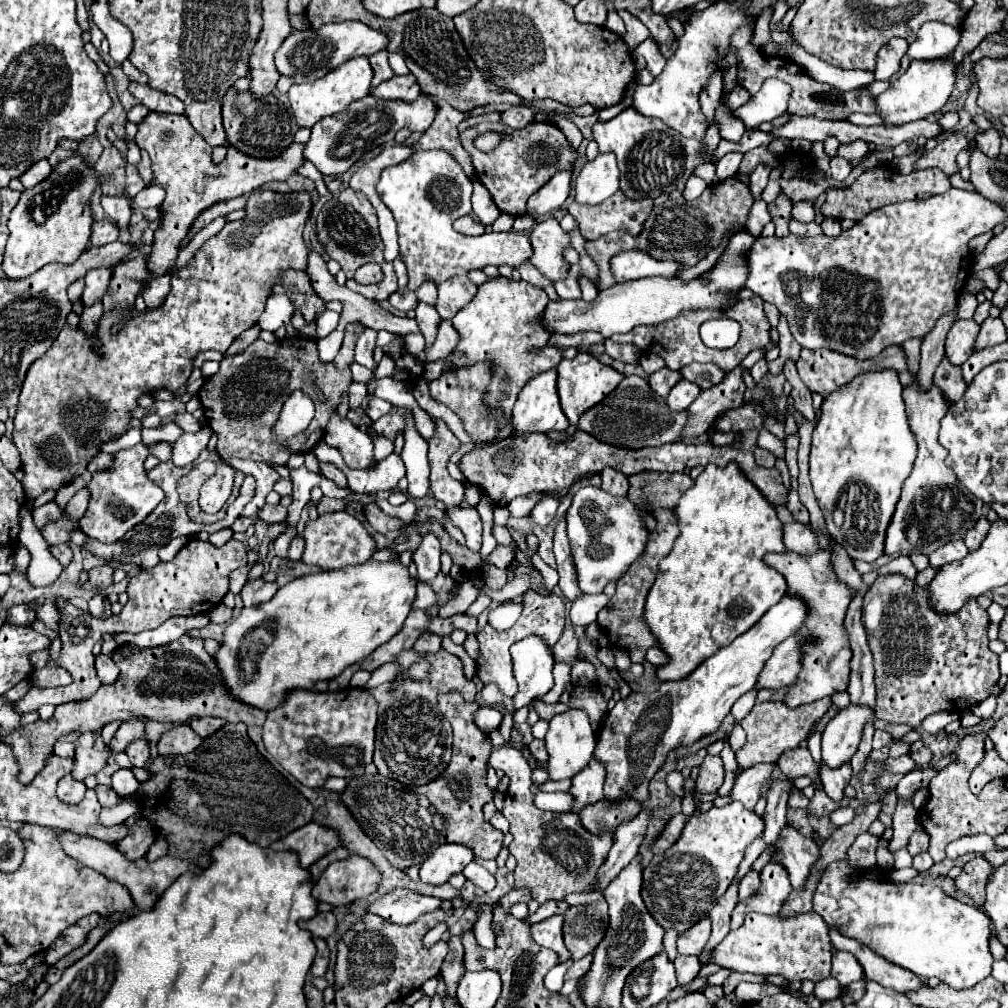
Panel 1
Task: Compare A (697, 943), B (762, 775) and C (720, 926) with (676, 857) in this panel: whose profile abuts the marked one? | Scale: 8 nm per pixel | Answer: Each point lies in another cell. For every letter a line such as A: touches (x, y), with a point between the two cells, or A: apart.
A: touches (694, 924)
B: touches (743, 804)
C: touches (719, 897)

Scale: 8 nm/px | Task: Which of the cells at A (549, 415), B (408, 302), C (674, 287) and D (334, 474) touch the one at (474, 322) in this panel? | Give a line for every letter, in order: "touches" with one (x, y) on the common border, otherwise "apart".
A: touches (526, 383)
B: apart
C: touches (542, 312)
D: apart

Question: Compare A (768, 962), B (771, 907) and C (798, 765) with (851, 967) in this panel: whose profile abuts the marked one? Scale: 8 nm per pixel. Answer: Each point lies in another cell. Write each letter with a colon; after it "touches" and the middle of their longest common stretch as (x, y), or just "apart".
A: touches (831, 965)
B: apart
C: apart

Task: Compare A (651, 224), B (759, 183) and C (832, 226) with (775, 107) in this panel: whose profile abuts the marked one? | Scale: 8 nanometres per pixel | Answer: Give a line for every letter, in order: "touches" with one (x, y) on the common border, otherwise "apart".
A: apart
B: apart
C: apart

